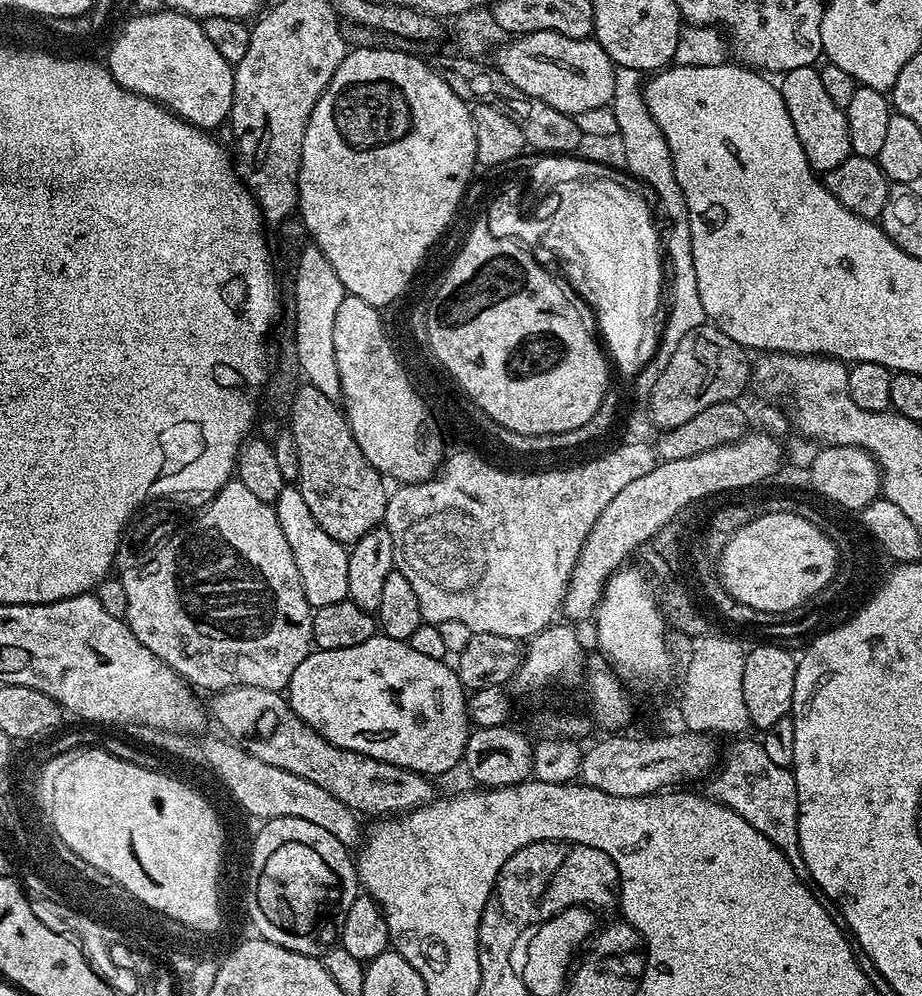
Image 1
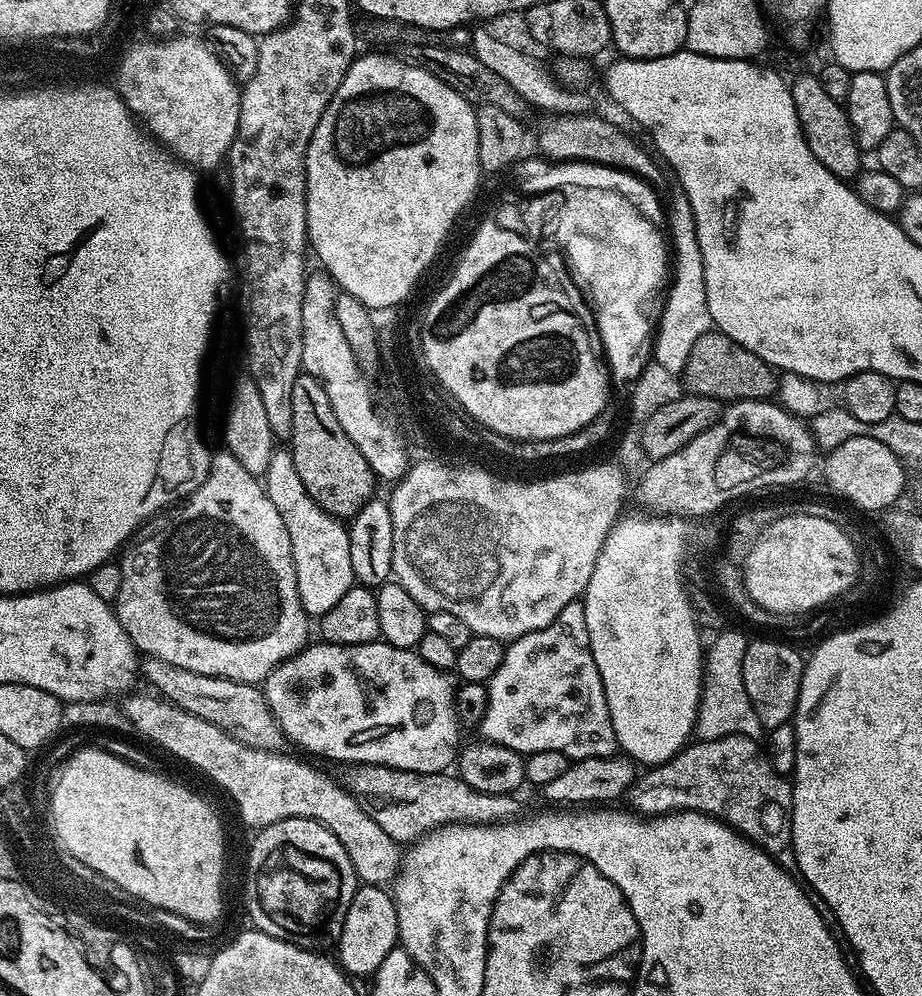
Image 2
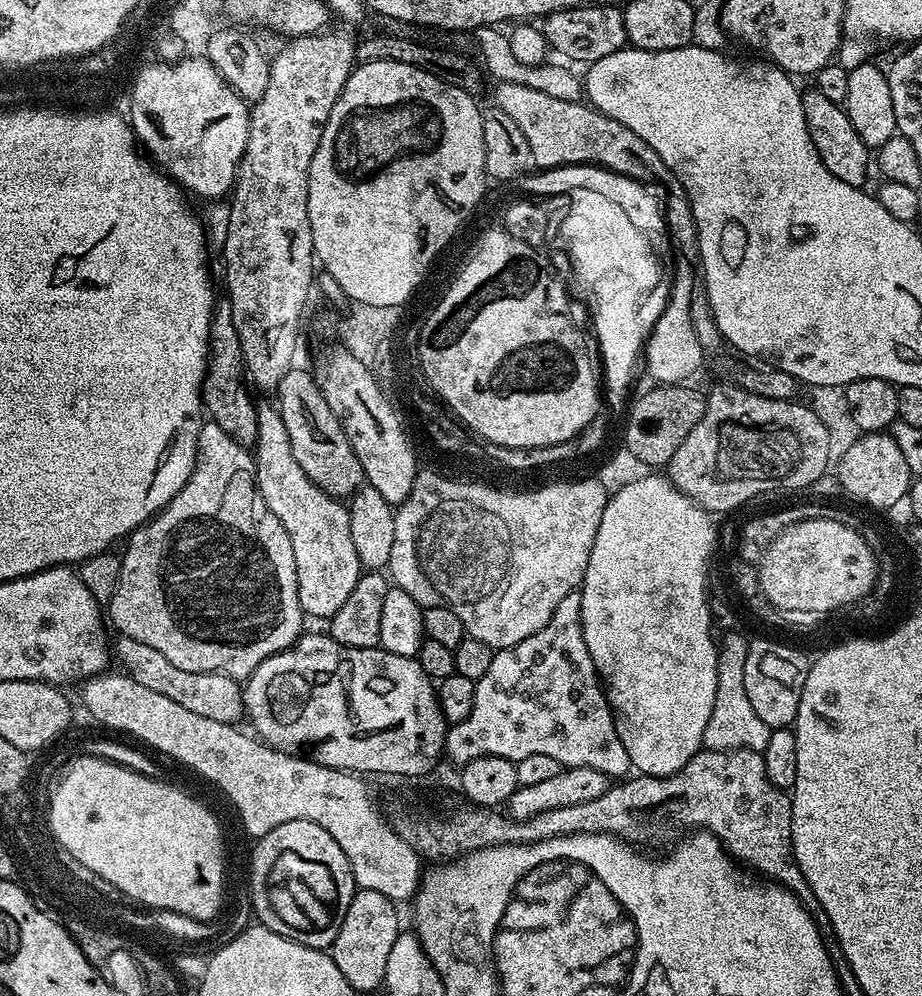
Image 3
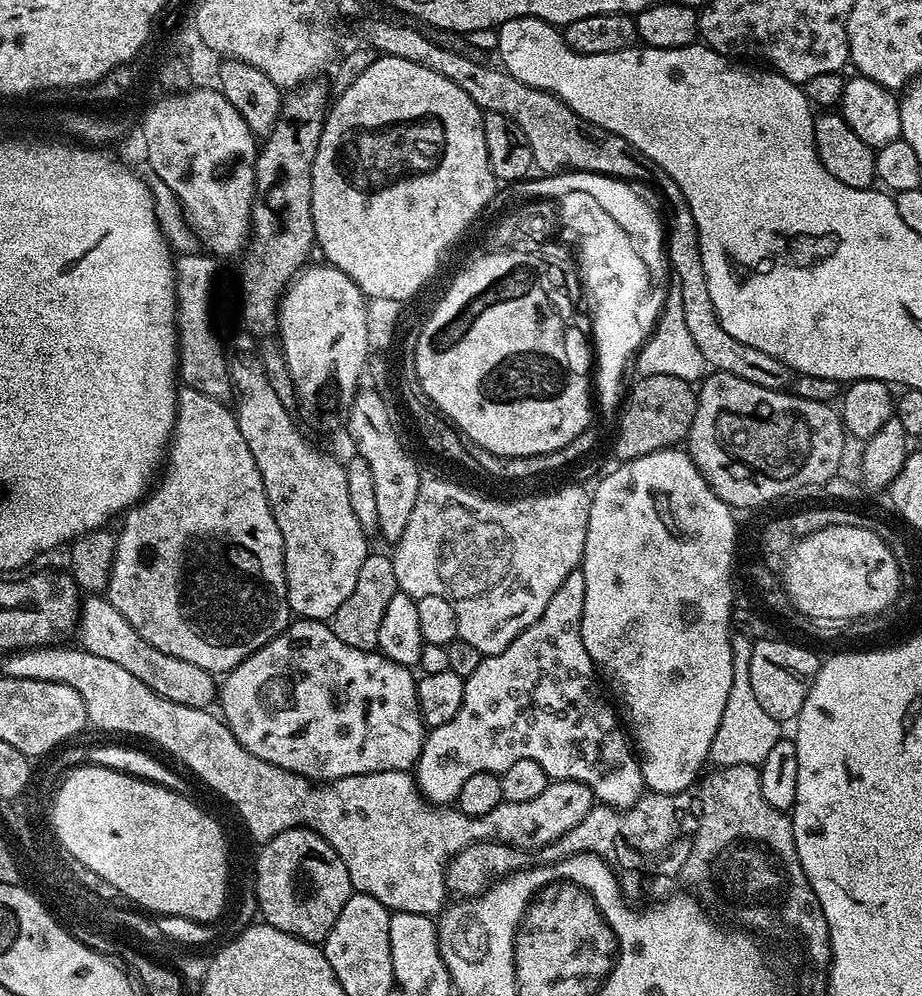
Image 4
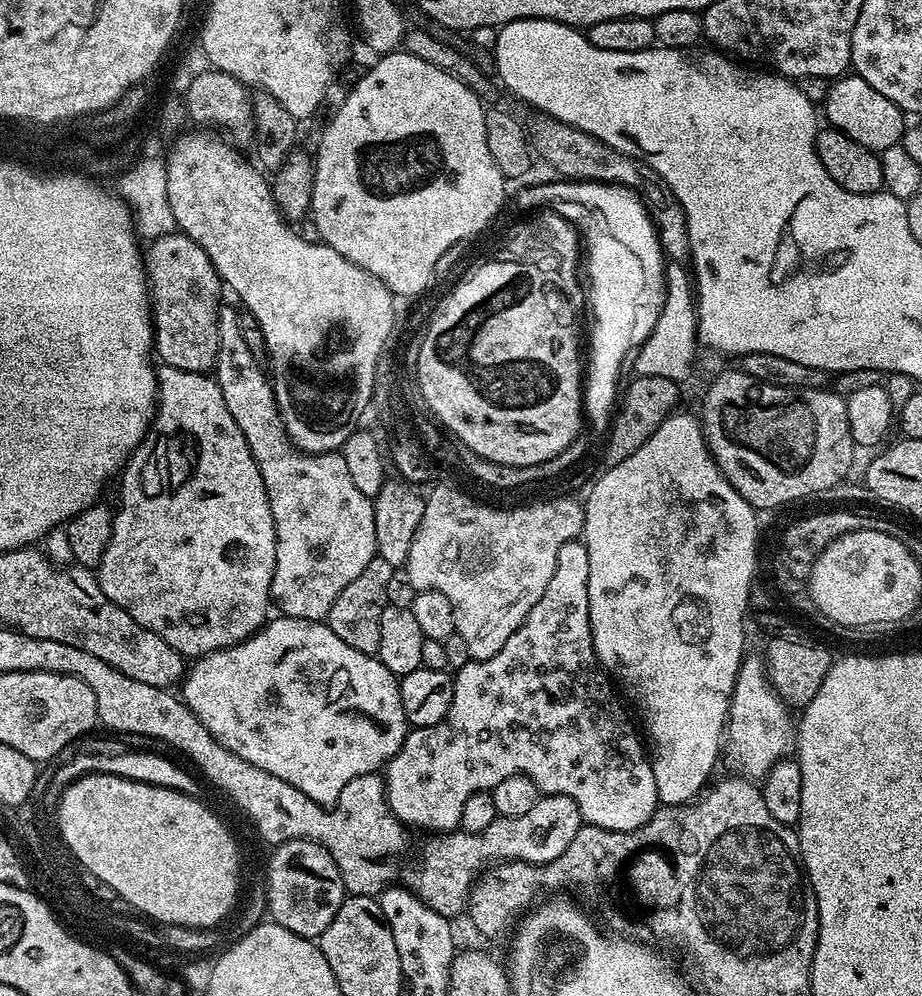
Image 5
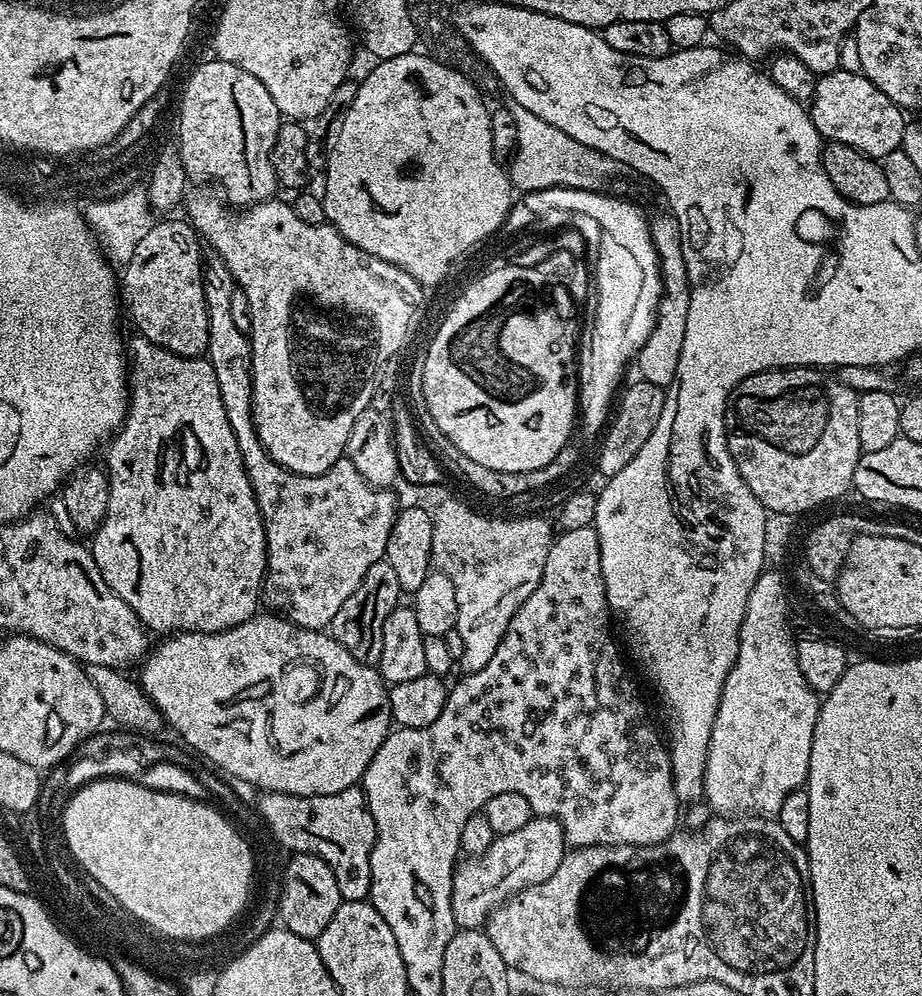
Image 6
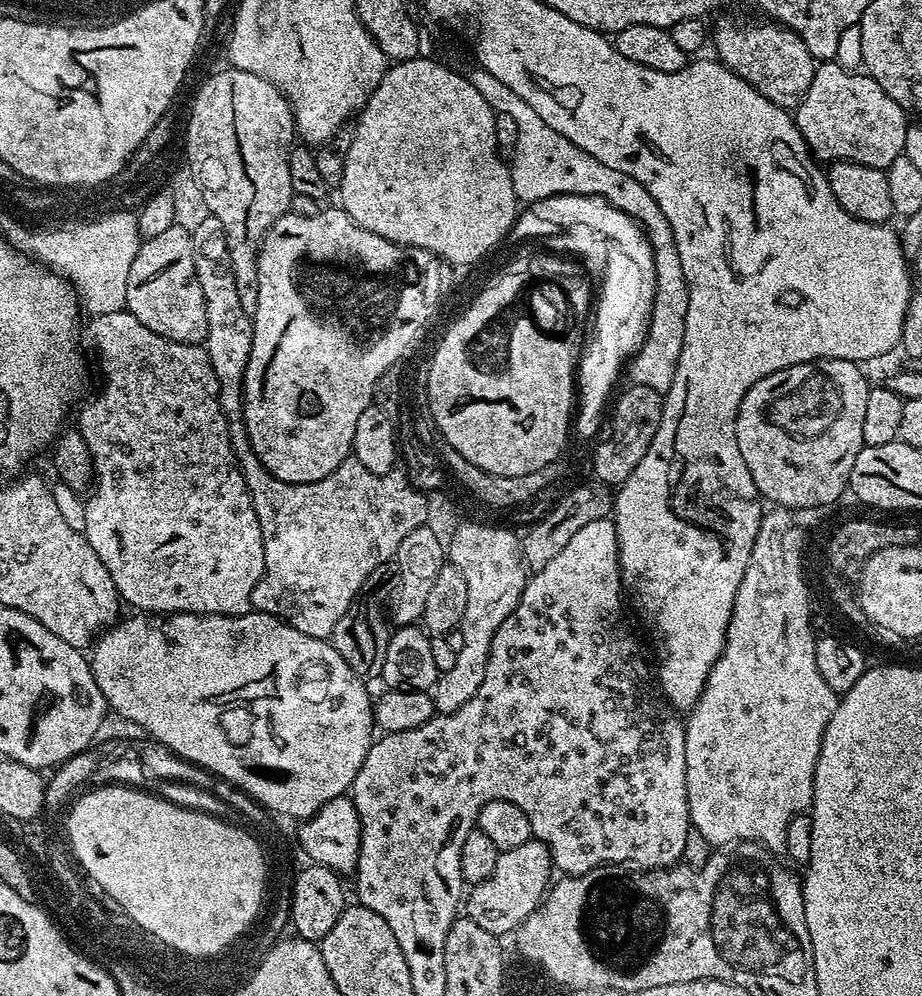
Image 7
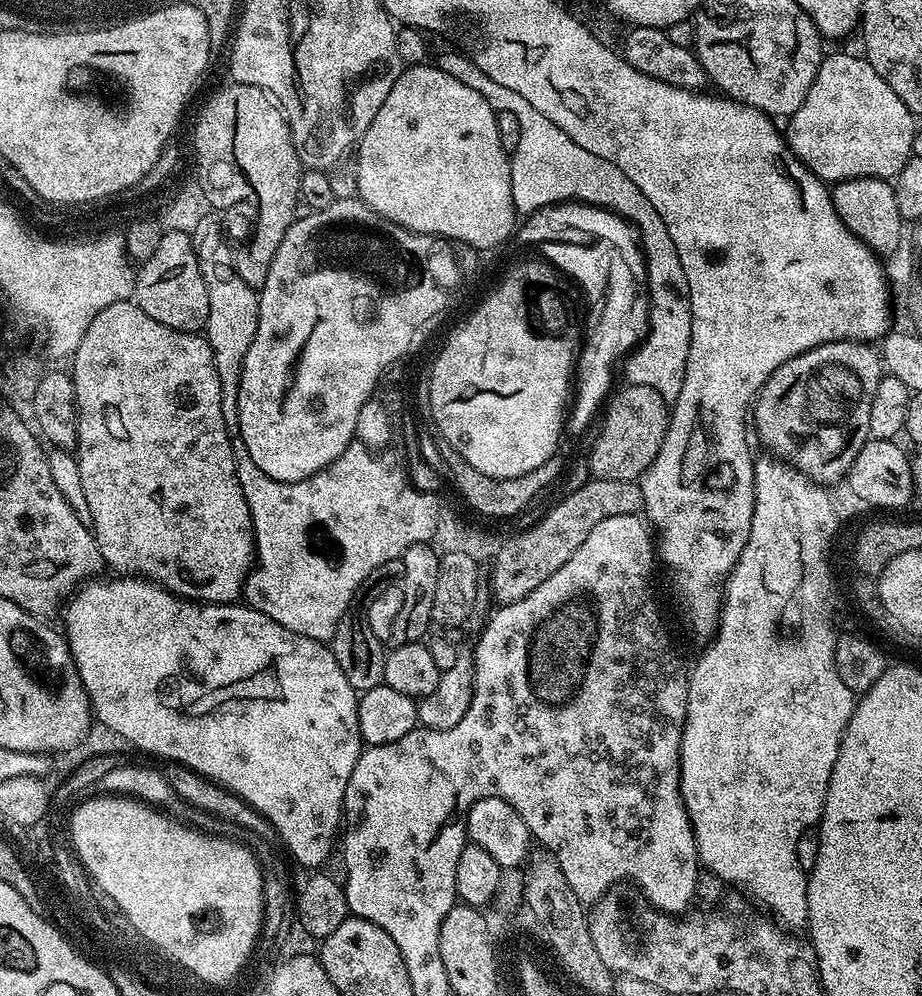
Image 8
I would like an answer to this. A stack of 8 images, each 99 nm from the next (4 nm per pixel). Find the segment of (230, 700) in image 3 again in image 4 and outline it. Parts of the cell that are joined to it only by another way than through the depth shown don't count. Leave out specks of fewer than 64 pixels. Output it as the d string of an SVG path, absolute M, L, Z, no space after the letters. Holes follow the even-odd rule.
M88 594L83 597L78 617L78 640L79 647L86 649L90 654L98 654L98 658L106 658L122 666L138 678L138 682L146 682L154 694L162 698L170 698L170 702L178 702L182 706L194 706L195 708L208 708L211 700L214 700L214 676L213 673L194 666L194 662L182 662L169 652L158 650L114 606L100 594Z

